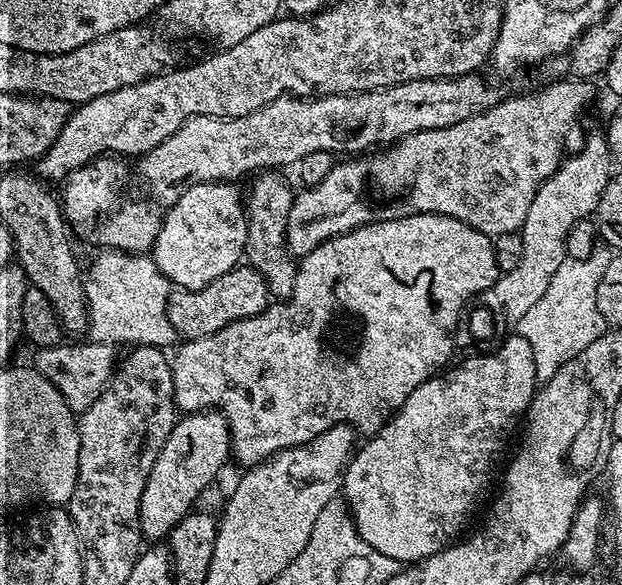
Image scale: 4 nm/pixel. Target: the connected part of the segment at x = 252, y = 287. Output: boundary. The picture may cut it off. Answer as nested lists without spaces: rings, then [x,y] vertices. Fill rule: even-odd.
[[[240,266],[221,274],[221,278],[209,282],[209,286],[201,290],[172,291],[167,302],[168,321],[172,323],[179,338],[184,341],[196,340],[209,334],[217,334],[217,330],[233,322],[261,314],[271,299],[265,277],[255,268]]]

